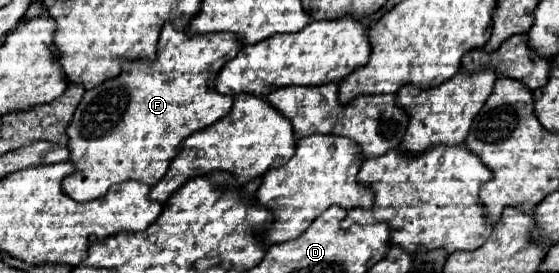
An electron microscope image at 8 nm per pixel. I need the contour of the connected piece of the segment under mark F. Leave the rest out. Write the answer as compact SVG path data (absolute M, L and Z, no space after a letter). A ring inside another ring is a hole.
M166 22L160 32L158 56L154 62L150 62L148 70L122 72L116 78L102 82L98 88L86 90L66 130L70 162L74 164L78 176L68 176L64 180L64 192L78 202L88 202L94 198L102 198L110 186L122 184L126 180L138 180L148 186L154 186L166 174L170 162L180 152L180 144L190 134L212 126L220 118L228 116L234 98L216 92L214 82L222 66L236 58L240 48L242 42L230 32L188 36L182 30L176 30L174 22Z

